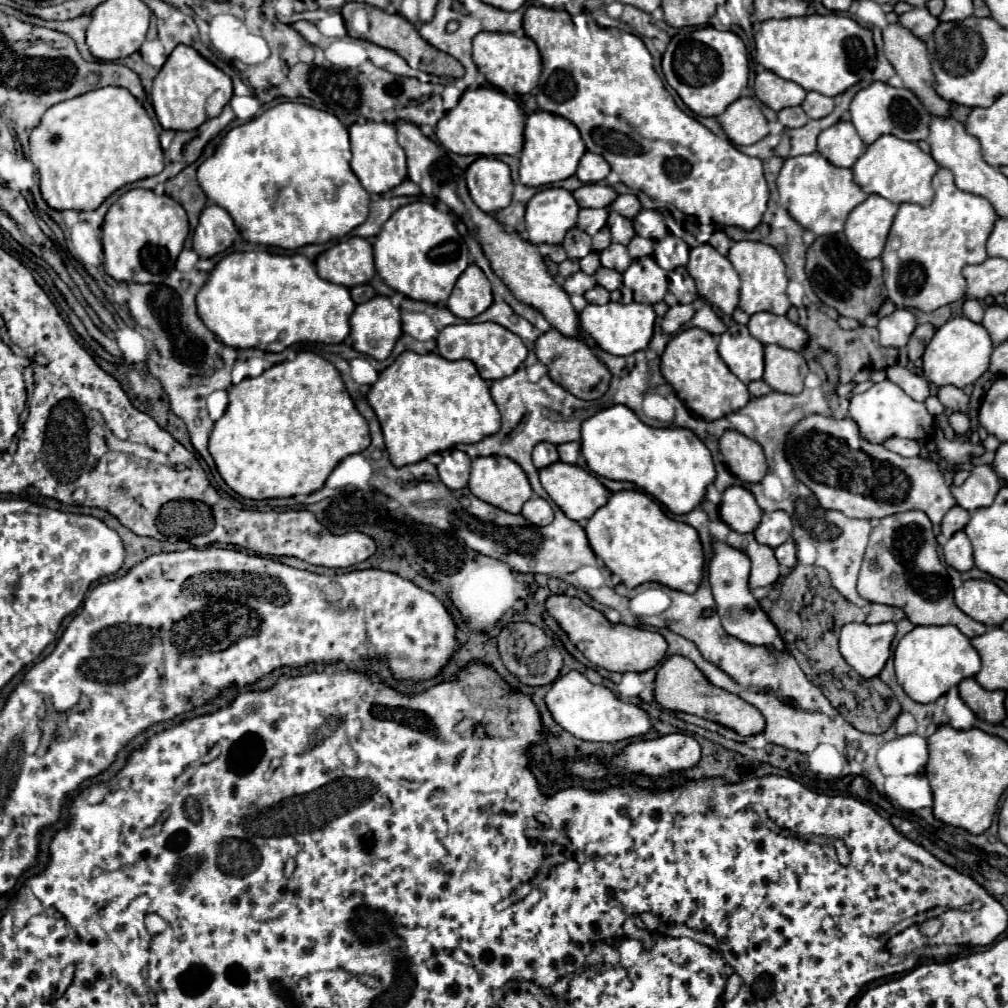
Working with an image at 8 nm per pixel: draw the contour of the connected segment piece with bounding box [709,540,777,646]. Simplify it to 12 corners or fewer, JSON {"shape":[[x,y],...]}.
{"shape":[[715,540],[709,582],[723,628],[755,646],[777,628],[751,594],[749,558]]}

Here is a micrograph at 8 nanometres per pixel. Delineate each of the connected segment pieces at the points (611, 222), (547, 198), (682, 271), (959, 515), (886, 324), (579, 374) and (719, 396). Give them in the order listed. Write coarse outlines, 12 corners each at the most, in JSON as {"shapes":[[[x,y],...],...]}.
{"shapes":[[[609,212],[607,226],[613,242],[627,246],[635,236],[633,222]],[[565,188],[537,192],[527,240],[561,244],[579,206]],[[687,268],[669,276],[669,292],[679,304],[697,298],[695,282]],[[961,506],[943,516],[941,532],[951,538],[967,526],[971,514]],[[909,310],[879,320],[879,342],[903,348],[917,322]],[[551,328],[535,354],[577,398],[601,398],[607,366],[581,338]],[[683,330],[661,356],[677,398],[705,420],[749,402],[715,336]]]}

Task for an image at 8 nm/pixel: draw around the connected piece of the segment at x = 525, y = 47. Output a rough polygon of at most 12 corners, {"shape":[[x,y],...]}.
{"shape":[[479,32],[473,62],[509,96],[529,94],[543,68],[527,36]]}

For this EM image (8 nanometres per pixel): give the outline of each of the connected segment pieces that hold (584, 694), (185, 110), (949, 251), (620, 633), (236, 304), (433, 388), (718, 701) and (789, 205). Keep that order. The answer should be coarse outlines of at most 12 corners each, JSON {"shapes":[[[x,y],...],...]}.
{"shapes":[[[577,670],[551,684],[553,720],[581,740],[651,730],[643,708]],[[179,44],[153,80],[167,130],[195,130],[231,100],[231,78]],[[947,168],[929,206],[899,206],[881,254],[889,300],[965,298],[997,212]],[[579,598],[545,608],[595,666],[645,672],[665,658],[659,632],[613,624]],[[303,254],[225,256],[197,294],[219,342],[349,336],[349,288]],[[403,352],[367,400],[395,468],[501,428],[471,360]],[[685,656],[657,672],[667,710],[701,716],[741,736],[763,732],[755,706],[713,686]],[[787,158],[781,206],[815,236],[843,232],[867,198],[849,168]]]}

